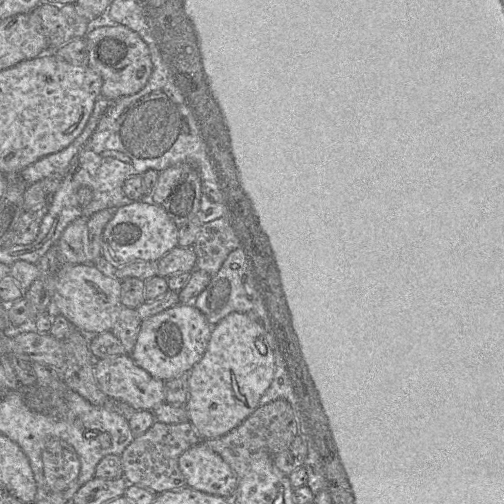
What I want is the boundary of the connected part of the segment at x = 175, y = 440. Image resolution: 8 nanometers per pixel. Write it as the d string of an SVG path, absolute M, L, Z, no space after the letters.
M156 420L145 433L134 437L124 449L121 455L124 478L129 484L155 493L184 487L186 481L179 468L179 458L187 449L201 441L202 437L189 421L167 424Z

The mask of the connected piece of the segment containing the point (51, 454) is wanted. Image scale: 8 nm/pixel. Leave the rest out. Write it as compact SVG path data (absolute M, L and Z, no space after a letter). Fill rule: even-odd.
M58 437L46 438L42 462L45 484L53 493L67 489L78 478L81 469L73 446Z

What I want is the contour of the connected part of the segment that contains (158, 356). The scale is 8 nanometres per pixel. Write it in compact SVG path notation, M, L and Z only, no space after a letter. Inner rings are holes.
M179 304L142 320L137 341L131 353L135 363L150 375L163 381L175 378L201 359L208 346L213 326L194 305Z

